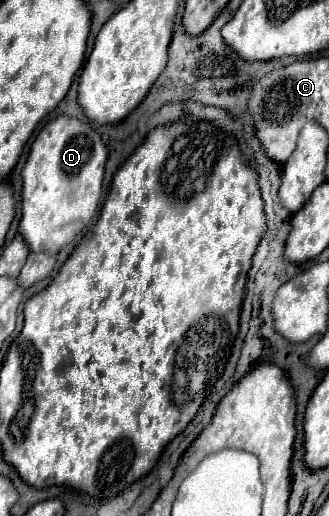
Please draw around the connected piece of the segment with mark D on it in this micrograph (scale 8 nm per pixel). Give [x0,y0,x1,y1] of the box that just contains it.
[19,115,109,255]

